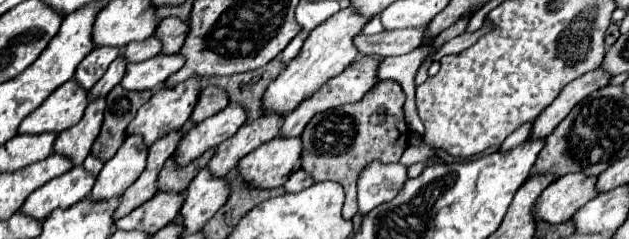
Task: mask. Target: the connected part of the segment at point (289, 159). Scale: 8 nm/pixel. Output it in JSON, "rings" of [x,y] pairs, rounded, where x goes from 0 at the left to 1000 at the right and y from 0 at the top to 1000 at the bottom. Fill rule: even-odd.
{"rings":[[[440,569],[415,603],[399,644],[393,644],[377,695],[377,720],[383,720],[390,762],[409,787],[450,778],[453,753],[459,753],[459,736],[472,711],[479,711],[475,569],[469,577]]]}

